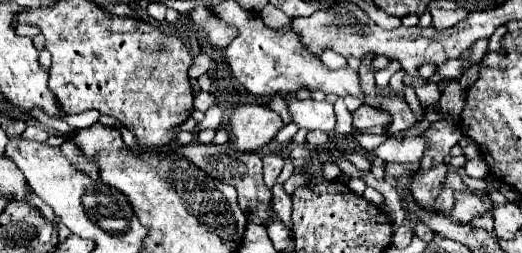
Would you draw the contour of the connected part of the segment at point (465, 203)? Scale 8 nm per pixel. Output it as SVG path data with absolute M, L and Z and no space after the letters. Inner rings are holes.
M457 191L451 219L459 225L469 225L473 219L489 211L493 211L493 203L485 203L481 195L475 195L471 191Z

